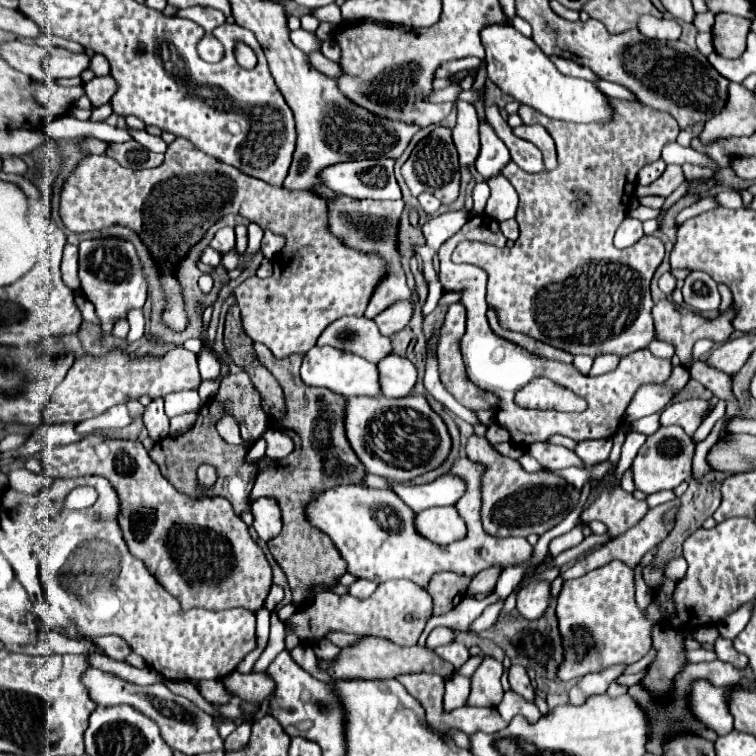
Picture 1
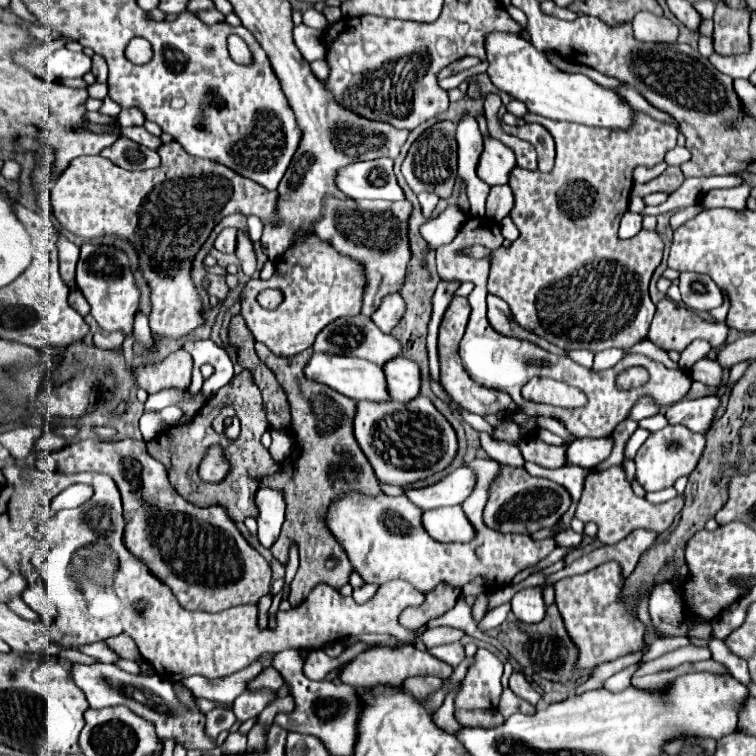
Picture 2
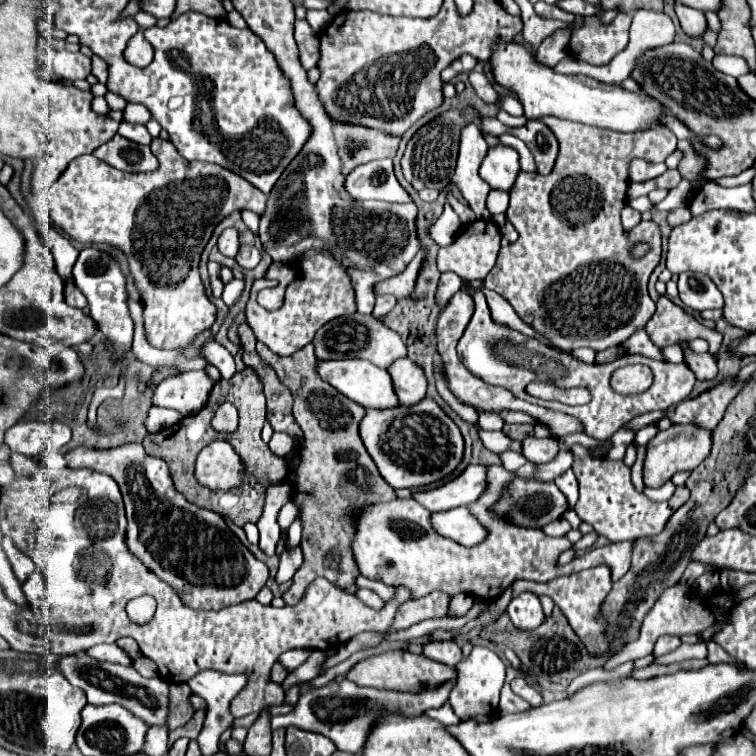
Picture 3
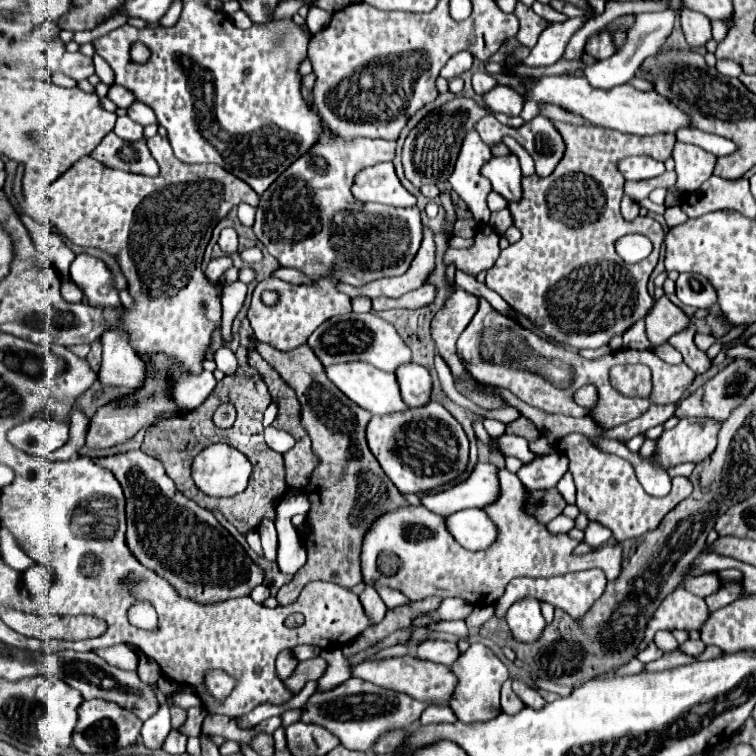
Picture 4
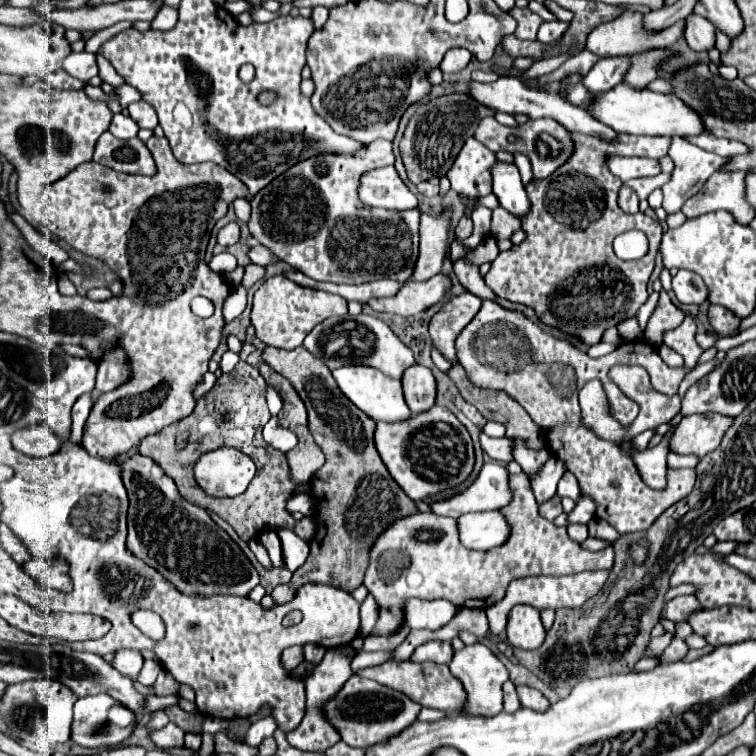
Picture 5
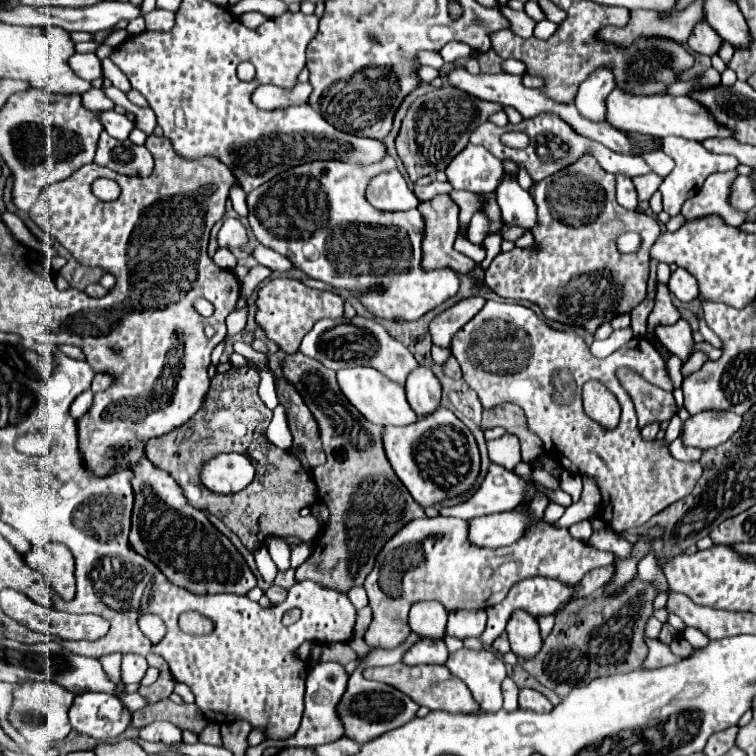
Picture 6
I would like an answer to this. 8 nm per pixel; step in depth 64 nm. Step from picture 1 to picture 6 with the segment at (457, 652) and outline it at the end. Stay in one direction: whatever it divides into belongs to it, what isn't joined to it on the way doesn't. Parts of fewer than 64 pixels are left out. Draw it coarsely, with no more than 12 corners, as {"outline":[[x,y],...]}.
{"outline":[[424,638],[404,656],[406,664],[446,664],[444,640]]}

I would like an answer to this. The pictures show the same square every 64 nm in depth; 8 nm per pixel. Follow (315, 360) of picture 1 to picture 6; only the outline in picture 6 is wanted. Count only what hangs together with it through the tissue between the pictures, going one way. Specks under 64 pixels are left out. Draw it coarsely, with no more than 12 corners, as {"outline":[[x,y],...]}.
{"outline":[[368,366],[336,372],[342,394],[370,422],[418,420],[404,388]]}

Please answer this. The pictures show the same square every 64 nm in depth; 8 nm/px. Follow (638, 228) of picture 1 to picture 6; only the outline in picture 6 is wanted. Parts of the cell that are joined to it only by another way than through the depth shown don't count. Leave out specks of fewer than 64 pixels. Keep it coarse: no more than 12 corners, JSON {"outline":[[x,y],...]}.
{"outline":[[616,176],[618,204],[638,208],[636,188],[630,178]]}

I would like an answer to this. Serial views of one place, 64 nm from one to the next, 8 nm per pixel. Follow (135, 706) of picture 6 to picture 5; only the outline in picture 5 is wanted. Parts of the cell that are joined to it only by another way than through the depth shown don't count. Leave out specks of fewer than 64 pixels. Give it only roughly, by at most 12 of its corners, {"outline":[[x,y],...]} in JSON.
{"outline":[[146,695],[146,708],[154,712],[177,705],[180,696]]}

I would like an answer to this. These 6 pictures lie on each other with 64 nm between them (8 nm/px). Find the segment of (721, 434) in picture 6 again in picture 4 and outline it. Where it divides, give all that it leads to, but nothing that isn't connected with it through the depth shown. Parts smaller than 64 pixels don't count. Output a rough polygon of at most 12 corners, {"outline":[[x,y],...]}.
{"outline":[[684,418],[656,440],[662,470],[700,464],[720,422]]}

